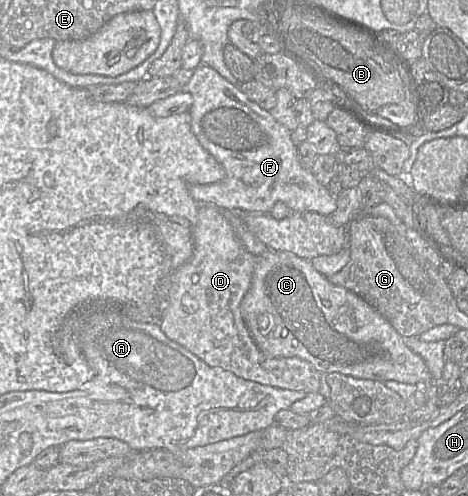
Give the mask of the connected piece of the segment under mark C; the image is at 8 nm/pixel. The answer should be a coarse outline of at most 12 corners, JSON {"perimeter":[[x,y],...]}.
{"perimeter":[[256,257],[241,313],[268,356],[431,383],[423,358],[310,261]]}

